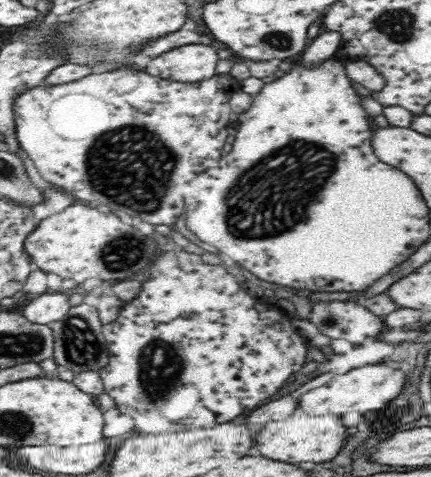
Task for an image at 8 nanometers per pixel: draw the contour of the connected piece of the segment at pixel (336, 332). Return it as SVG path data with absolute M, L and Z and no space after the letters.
M329 301L313 304L309 320L316 325L322 335L330 339L344 339L352 344L364 344L366 338L374 338L382 330L382 320L376 314L368 312L364 306L354 302Z

